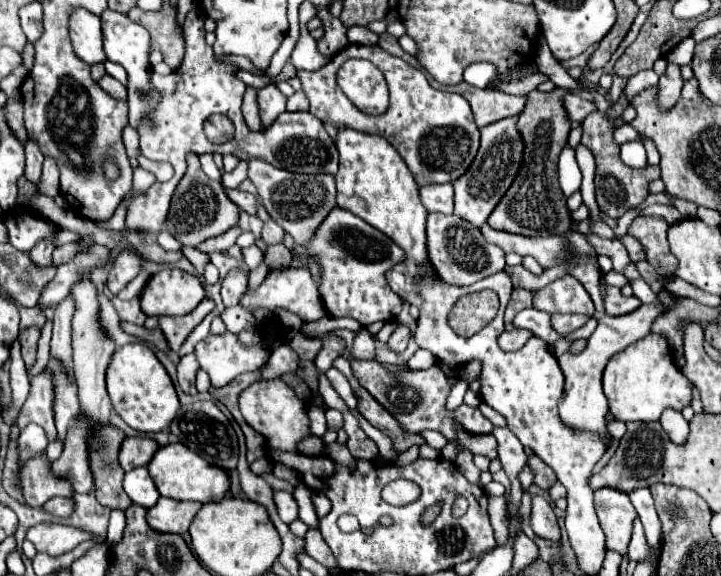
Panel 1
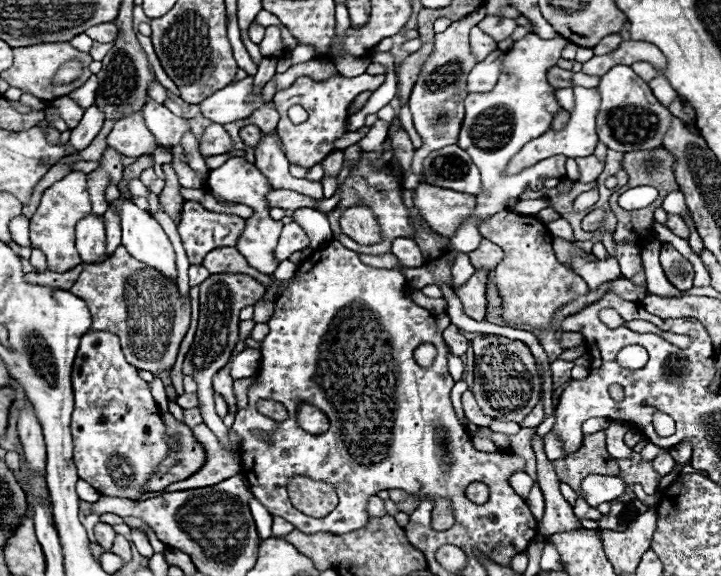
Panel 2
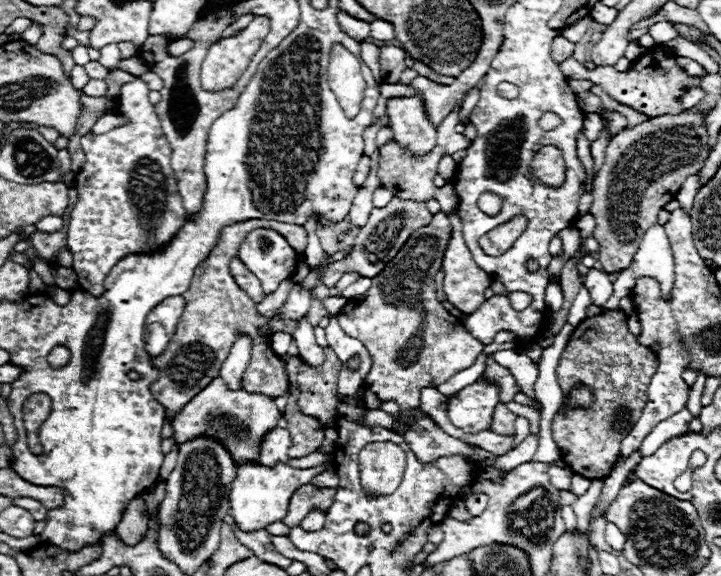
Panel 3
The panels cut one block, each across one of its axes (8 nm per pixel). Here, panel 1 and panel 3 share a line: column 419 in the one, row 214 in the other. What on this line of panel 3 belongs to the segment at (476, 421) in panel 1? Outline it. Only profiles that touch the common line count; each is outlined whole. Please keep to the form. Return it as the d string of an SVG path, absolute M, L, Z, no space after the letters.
M392 198L392 202L390 202L388 206L384 206L384 208L374 208L374 210L370 212L370 218L368 218L366 226L360 228L360 232L358 232L358 236L356 236L356 240L354 240L354 242L356 242L356 244L354 244L354 254L346 256L342 262L332 262L332 264L328 266L328 270L324 272L324 276L320 278L320 282L322 282L326 288L332 288L332 286L340 280L342 272L346 272L346 268L350 268L350 270L354 270L354 272L358 272L360 276L366 276L366 278L376 276L376 274L386 266L386 262L388 262L392 256L396 256L396 252L404 246L404 242L408 240L408 236L410 236L416 228L428 224L430 220L432 220L432 214L426 210L426 204L424 204L424 202Z

